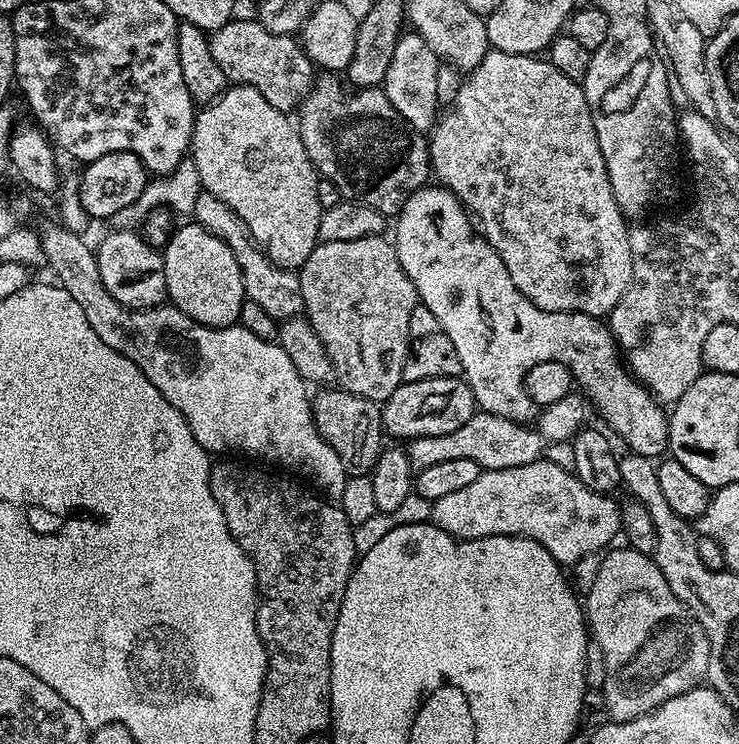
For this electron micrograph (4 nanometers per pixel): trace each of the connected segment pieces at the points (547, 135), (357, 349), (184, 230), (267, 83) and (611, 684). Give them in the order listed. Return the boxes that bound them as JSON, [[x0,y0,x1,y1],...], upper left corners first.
[[428,51,632,318],[298,235,418,402],[162,222,246,328],[208,18,314,114],[586,547,710,722]]

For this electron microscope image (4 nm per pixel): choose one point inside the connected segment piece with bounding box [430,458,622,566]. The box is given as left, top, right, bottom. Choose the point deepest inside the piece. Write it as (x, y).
(542, 501)

